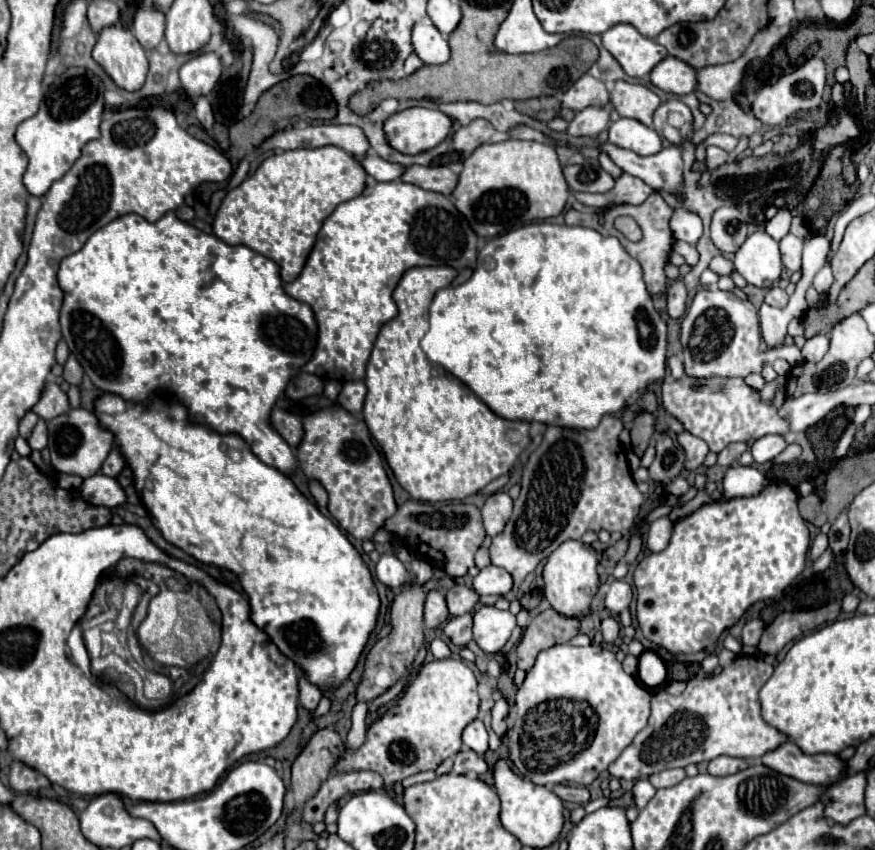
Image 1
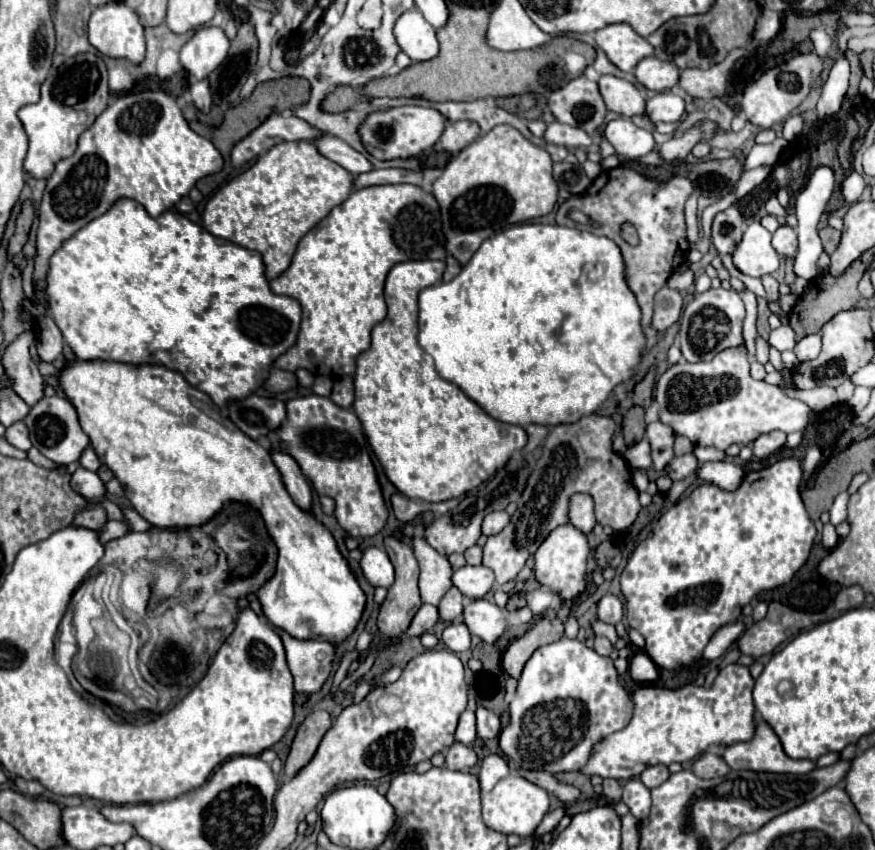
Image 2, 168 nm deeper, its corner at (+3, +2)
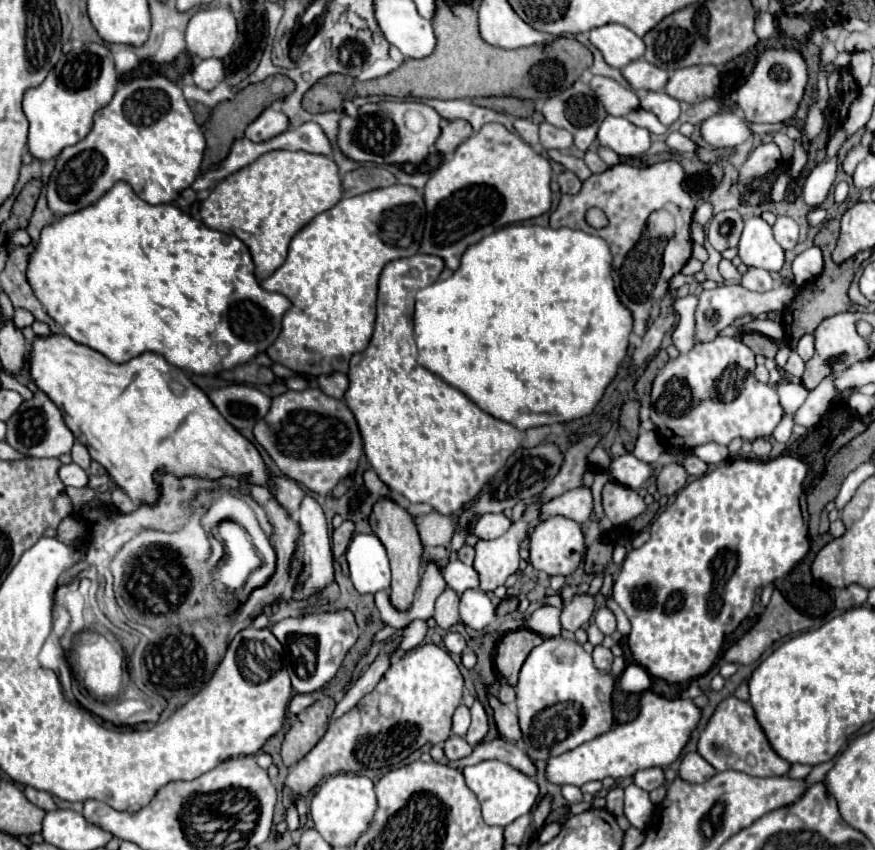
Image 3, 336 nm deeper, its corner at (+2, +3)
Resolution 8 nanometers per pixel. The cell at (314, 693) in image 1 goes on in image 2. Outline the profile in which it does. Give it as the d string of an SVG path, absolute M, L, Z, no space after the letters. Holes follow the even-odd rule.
M276 627L276 633L280 635L286 647L288 667L294 677L294 689L306 695L320 691L320 687L324 685L324 681L332 671L336 645L330 641L316 641L316 639L302 641L302 639L290 637L284 629L278 629L278 627Z

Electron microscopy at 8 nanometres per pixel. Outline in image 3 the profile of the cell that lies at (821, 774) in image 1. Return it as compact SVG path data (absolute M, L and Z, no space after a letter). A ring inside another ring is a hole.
M735 696L725 698L715 714L711 716L709 724L701 732L697 752L717 770L739 770L749 776L783 776L791 770L791 762L783 760L769 744L759 720L749 702L743 702Z

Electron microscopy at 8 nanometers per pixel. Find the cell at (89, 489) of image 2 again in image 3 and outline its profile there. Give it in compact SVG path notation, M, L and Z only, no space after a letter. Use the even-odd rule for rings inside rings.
M65 464L59 470L59 476L65 486L75 486L75 488L85 488L89 484L89 474L79 468L77 464Z

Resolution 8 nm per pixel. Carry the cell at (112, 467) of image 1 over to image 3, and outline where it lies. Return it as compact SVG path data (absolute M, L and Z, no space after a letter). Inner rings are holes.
M75 444L73 446L73 452L71 452L71 458L73 458L73 462L75 464L79 464L81 468L85 468L85 470L89 470L89 464L91 464L91 458L89 458L89 452L87 452L87 448L83 446L83 444Z

